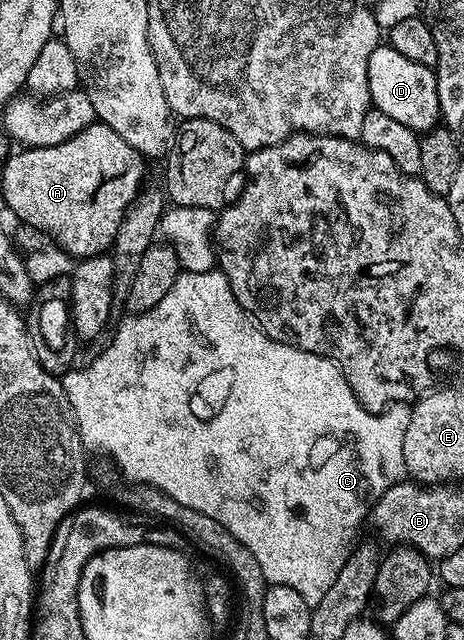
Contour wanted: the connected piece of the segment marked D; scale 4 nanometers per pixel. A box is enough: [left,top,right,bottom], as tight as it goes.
[367,44,441,132]

